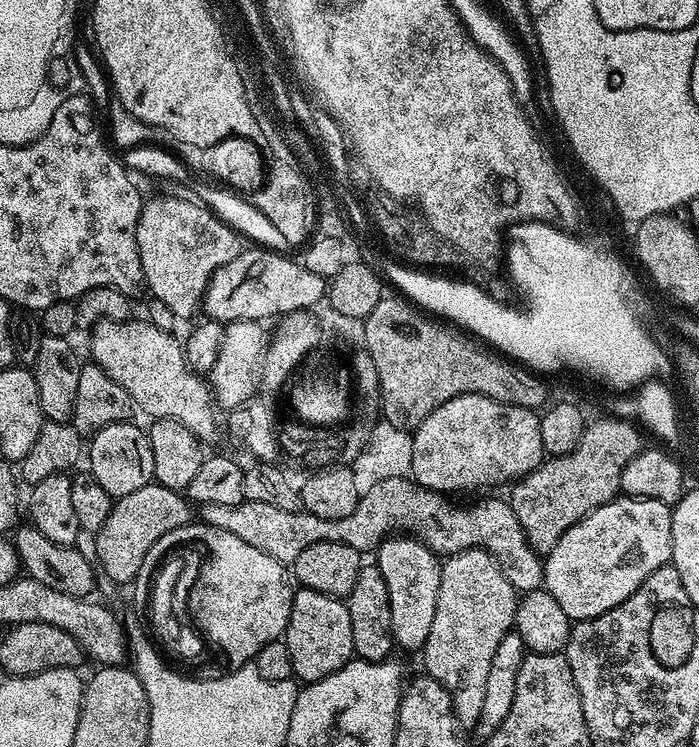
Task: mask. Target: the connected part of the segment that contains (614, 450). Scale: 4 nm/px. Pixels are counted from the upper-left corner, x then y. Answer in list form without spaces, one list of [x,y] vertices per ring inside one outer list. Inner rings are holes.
[[[605,419],[597,422],[594,426],[585,428],[578,446],[570,450],[570,454],[545,459],[533,472],[520,477],[511,485],[512,509],[514,514],[518,514],[518,520],[522,522],[522,530],[534,551],[547,554],[550,550],[554,550],[554,546],[558,546],[558,538],[562,538],[562,534],[566,534],[570,526],[574,526],[594,510],[598,510],[621,495],[622,470],[626,470],[626,466],[646,444],[640,433],[642,433],[641,429],[631,419]]]

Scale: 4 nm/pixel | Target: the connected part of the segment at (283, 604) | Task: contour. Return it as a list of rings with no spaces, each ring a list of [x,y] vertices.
[[[189,522],[178,530],[170,530],[170,534],[162,534],[162,538],[150,546],[139,579],[151,581],[156,556],[160,556],[172,540],[184,540],[184,536],[204,536],[208,548],[212,548],[212,560],[208,560],[208,568],[204,568],[204,576],[200,576],[200,584],[196,584],[196,596],[192,596],[192,608],[196,608],[198,622],[209,634],[216,636],[220,644],[224,644],[232,660],[241,660],[243,664],[255,661],[258,650],[281,639],[288,625],[294,591],[289,569],[270,558],[270,554],[262,554],[262,550],[242,542],[242,538],[227,530],[218,530],[203,522]]]

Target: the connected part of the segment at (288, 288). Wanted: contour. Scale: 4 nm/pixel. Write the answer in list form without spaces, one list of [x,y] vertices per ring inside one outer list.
[[[259,246],[249,248],[249,252],[248,249],[241,251],[234,262],[228,262],[210,278],[202,301],[202,312],[207,319],[268,322],[271,316],[279,318],[290,312],[315,309],[315,304],[325,299],[325,277],[314,274],[314,270],[306,270],[299,259],[291,260],[291,255]]]

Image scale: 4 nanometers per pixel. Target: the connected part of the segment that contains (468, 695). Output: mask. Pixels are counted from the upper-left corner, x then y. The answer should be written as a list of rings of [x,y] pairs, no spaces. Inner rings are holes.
[[[467,548],[458,554],[447,557],[440,566],[440,581],[438,582],[438,607],[434,609],[434,622],[430,626],[430,638],[426,638],[422,655],[424,655],[423,671],[430,678],[434,678],[438,682],[442,682],[445,690],[452,695],[452,709],[456,715],[457,725],[464,730],[475,729],[478,722],[478,714],[482,714],[482,698],[486,695],[486,677],[490,671],[490,662],[494,658],[494,653],[498,647],[498,642],[502,642],[502,638],[507,632],[513,631],[516,623],[516,606],[518,603],[518,593],[514,586],[510,586],[510,582],[506,582],[506,574],[502,574],[502,570],[498,566],[498,562],[490,555],[485,548]]]

